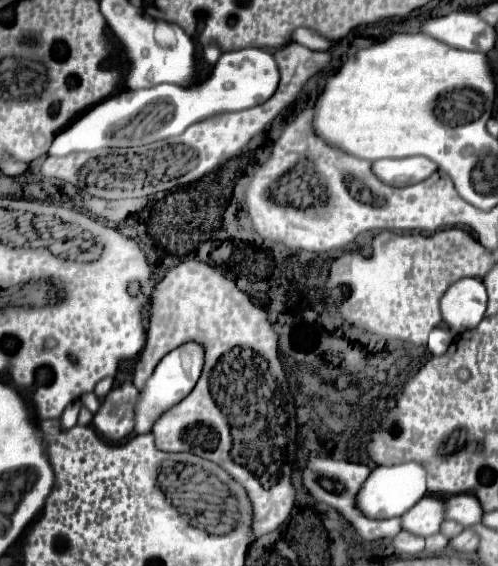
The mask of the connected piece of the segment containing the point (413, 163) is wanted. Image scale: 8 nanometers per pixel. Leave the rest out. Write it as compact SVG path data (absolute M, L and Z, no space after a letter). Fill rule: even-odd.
M409 156L399 160L373 162L371 170L383 184L407 186L421 182L423 178L429 178L437 170L437 164L425 156Z

